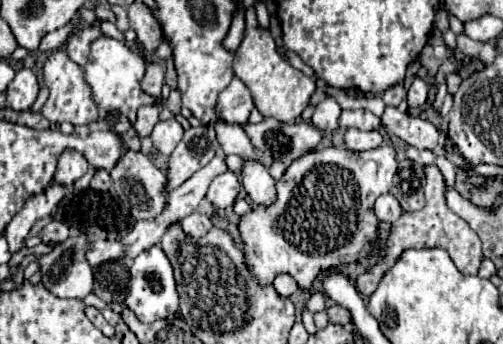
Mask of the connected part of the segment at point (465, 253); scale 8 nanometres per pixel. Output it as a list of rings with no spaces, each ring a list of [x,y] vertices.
[[[432,165],[432,167],[426,167],[424,171],[426,171],[426,205],[416,213],[402,213],[400,219],[392,223],[388,239],[378,249],[378,263],[374,263],[366,273],[356,277],[356,289],[362,295],[370,295],[376,289],[380,275],[384,275],[384,271],[388,271],[388,267],[396,263],[396,259],[400,257],[400,251],[408,247],[442,247],[450,253],[450,259],[454,261],[460,273],[468,273],[468,275],[476,273],[478,249],[480,249],[478,235],[470,229],[470,225],[462,217],[458,217],[454,211],[448,209],[444,199],[444,177],[440,169]]]

